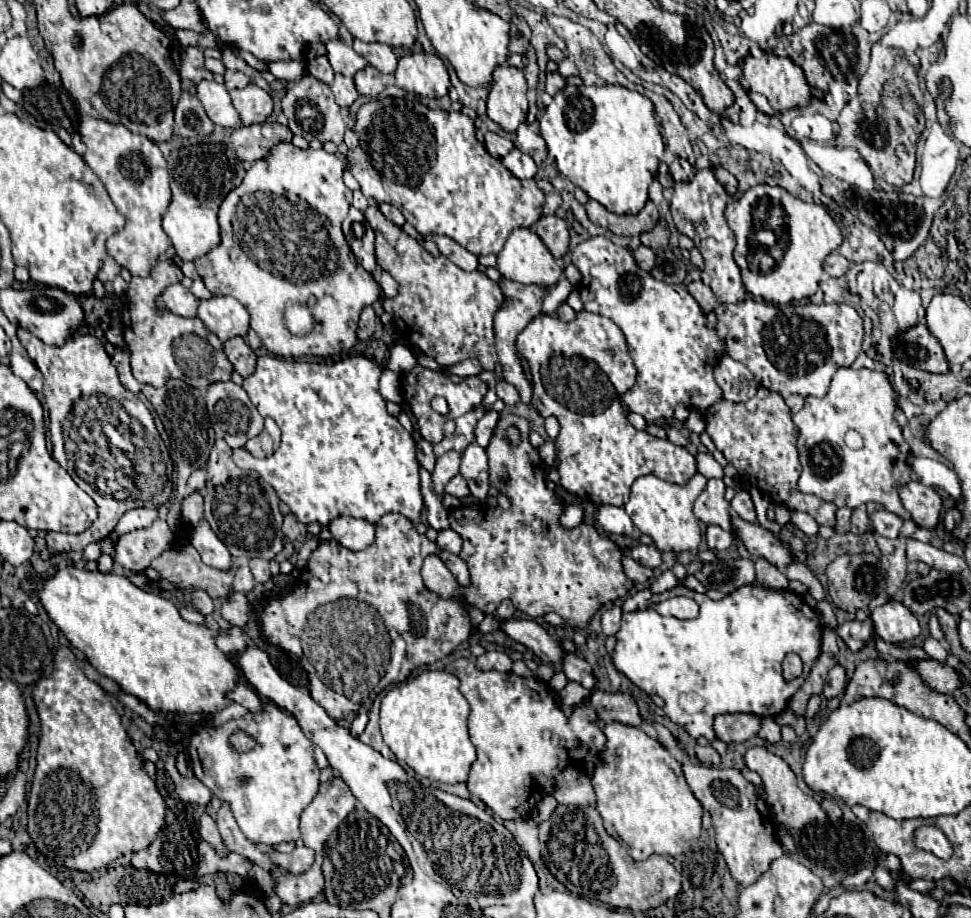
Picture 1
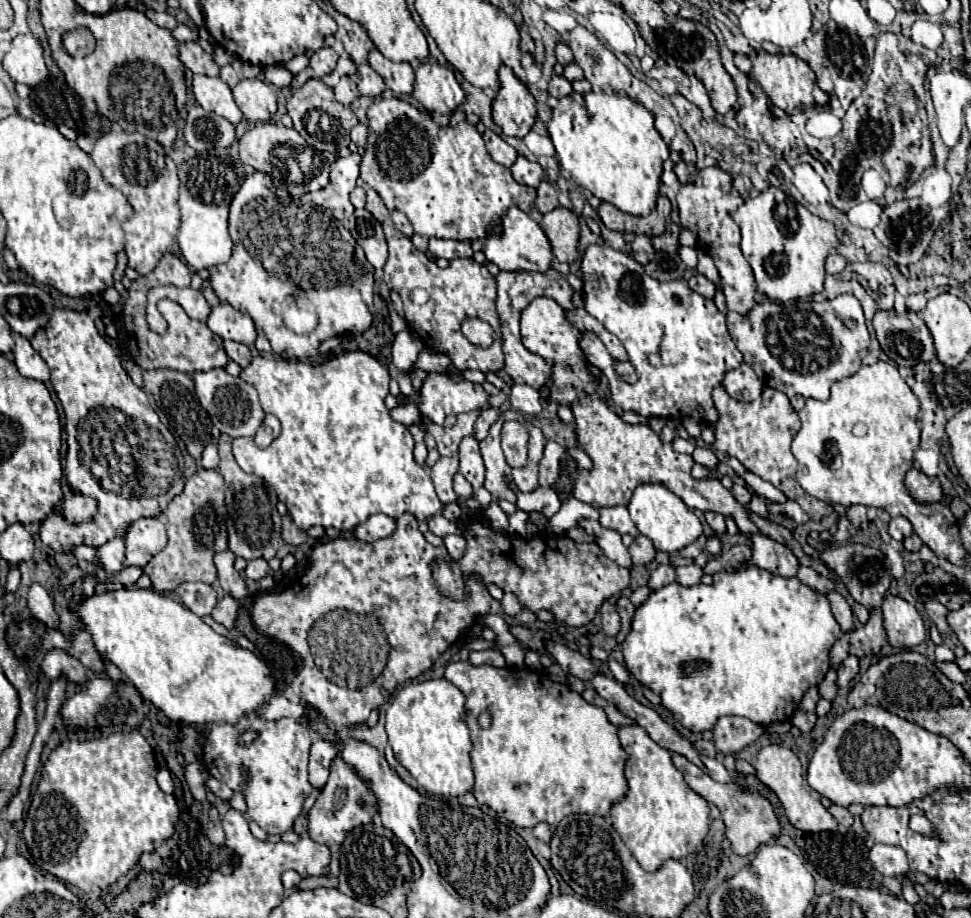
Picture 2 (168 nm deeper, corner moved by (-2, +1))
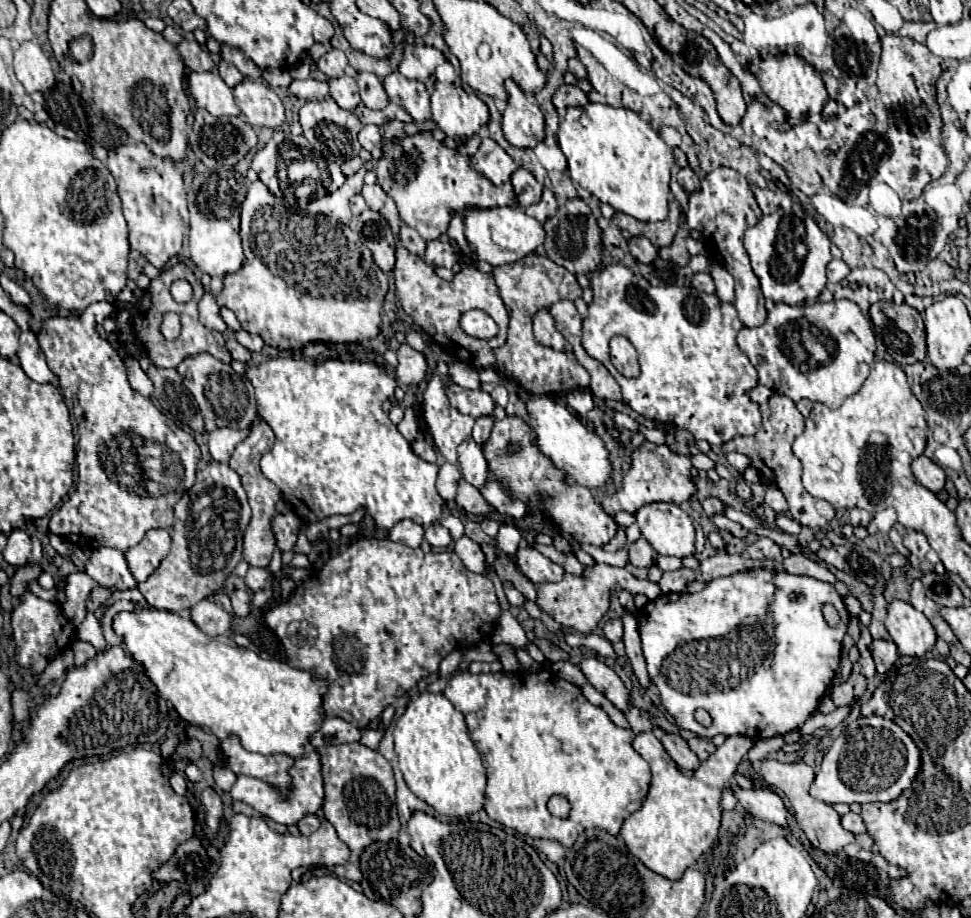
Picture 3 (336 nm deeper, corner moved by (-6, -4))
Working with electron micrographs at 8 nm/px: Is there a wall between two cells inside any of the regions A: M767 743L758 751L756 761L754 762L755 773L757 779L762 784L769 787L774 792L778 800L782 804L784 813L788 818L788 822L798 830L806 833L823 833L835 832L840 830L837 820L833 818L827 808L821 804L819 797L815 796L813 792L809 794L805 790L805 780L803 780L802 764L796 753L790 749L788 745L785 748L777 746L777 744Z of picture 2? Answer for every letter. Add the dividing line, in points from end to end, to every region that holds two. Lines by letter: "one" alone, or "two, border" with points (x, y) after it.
A: one

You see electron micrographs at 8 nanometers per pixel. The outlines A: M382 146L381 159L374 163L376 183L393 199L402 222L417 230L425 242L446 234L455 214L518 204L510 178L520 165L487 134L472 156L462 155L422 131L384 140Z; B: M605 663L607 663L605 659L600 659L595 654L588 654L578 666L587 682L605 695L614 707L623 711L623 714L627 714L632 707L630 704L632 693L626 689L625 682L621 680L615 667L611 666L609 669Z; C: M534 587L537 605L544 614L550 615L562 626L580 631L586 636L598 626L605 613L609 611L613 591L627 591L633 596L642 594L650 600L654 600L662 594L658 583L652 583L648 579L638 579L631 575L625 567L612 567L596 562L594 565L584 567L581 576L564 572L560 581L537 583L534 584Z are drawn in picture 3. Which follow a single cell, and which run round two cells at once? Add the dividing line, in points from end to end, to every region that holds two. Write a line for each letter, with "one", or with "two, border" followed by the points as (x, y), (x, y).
A: two, border (472, 156), (472, 166), (494, 184), (500, 185), (509, 180)
B: one
C: one

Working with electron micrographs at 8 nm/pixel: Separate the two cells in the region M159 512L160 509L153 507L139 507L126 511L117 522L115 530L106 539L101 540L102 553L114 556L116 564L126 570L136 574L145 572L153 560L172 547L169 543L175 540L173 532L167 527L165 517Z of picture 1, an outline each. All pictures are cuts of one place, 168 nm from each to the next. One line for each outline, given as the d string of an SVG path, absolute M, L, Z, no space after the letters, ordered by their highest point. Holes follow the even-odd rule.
M139 507L135 509L130 509L126 511L121 519L117 522L115 530L107 536L106 539L102 539L100 545L102 547L102 553L107 553L114 556L114 550L112 550L112 542L116 536L123 535L128 531L133 531L134 529L140 529L149 527L152 525L155 519L161 517L162 513L160 509L153 507Z
M161 516L149 527L116 536L112 542L114 560L126 570L142 573L163 551L172 547L169 543L174 540L175 536L167 527L165 517Z

